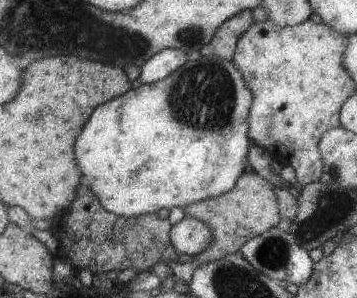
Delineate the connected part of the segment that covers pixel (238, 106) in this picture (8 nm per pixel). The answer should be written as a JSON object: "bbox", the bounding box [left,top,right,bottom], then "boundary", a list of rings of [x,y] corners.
{"bbox":[76,55,253,217],"boundary":[[[204,55],[195,61],[187,60],[164,80],[143,83],[114,97],[92,114],[88,130],[76,142],[84,180],[107,211],[125,217],[154,214],[162,208],[185,207],[219,197],[235,188],[246,168],[252,106],[253,92],[234,61]]]}

